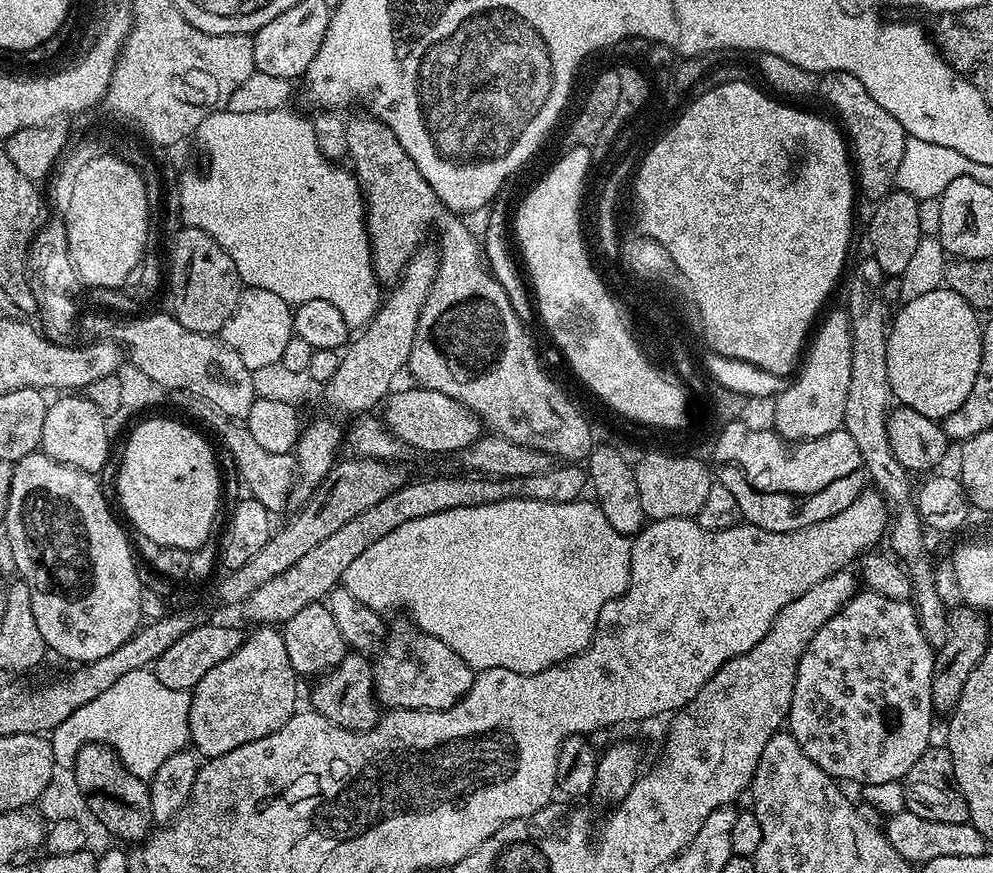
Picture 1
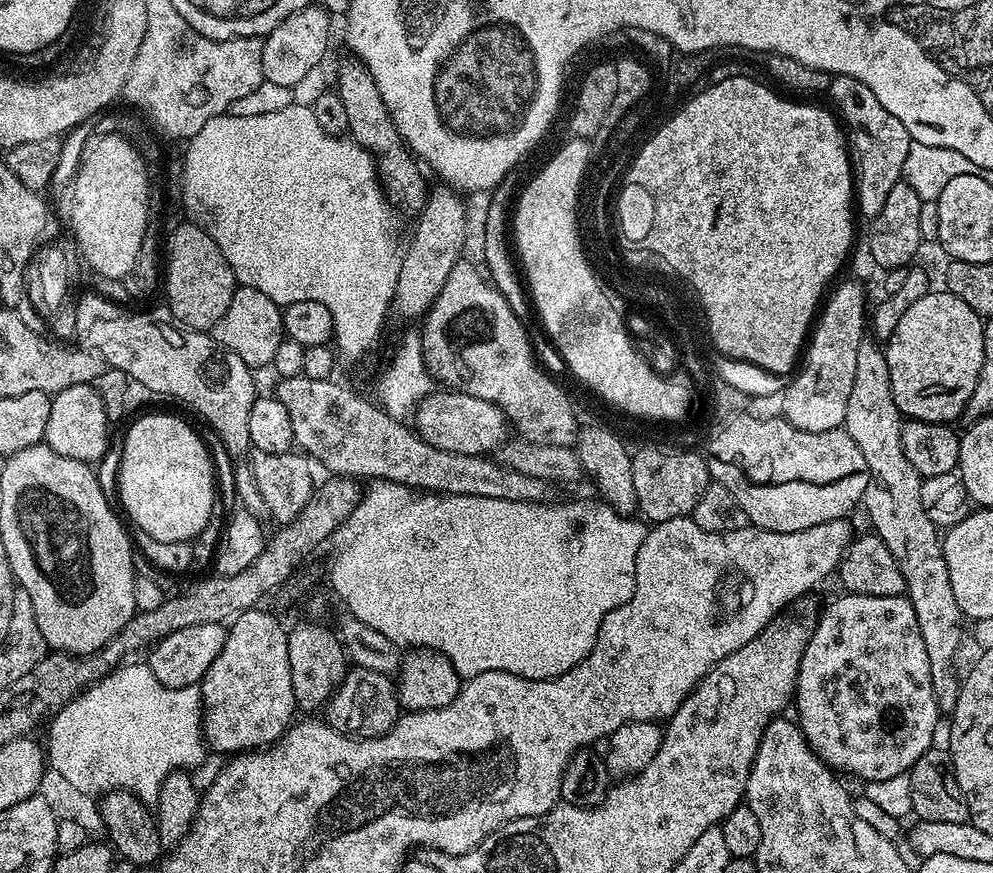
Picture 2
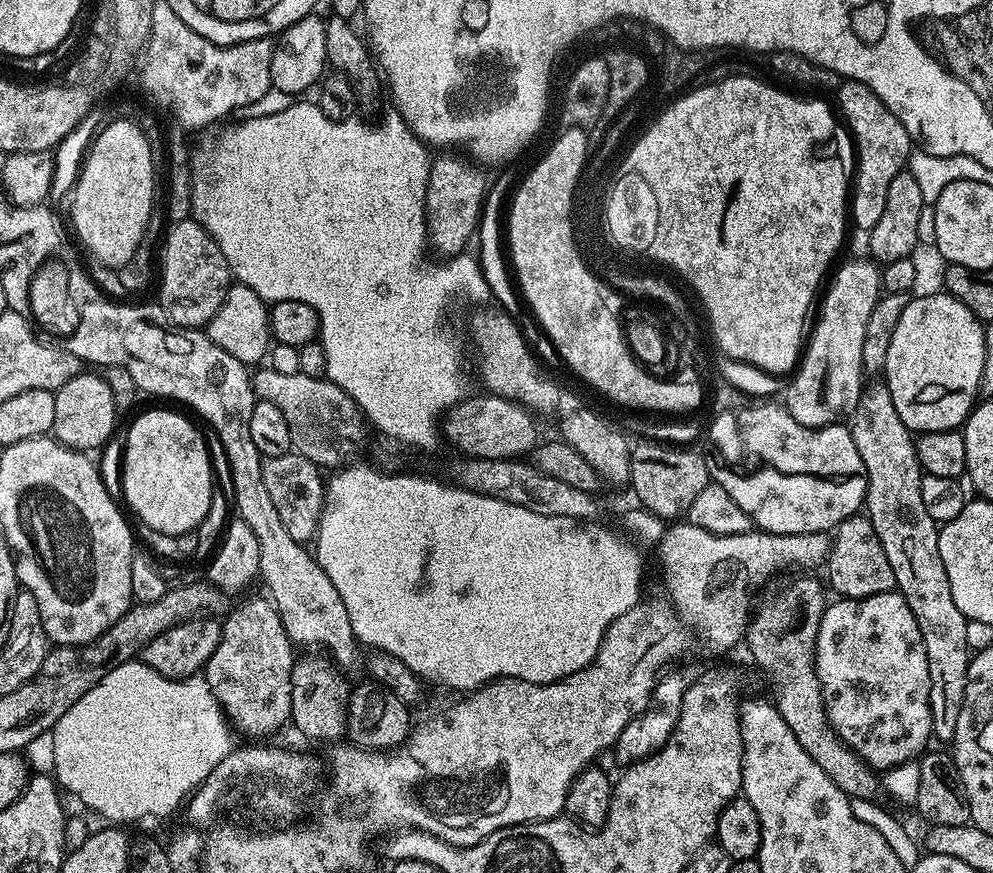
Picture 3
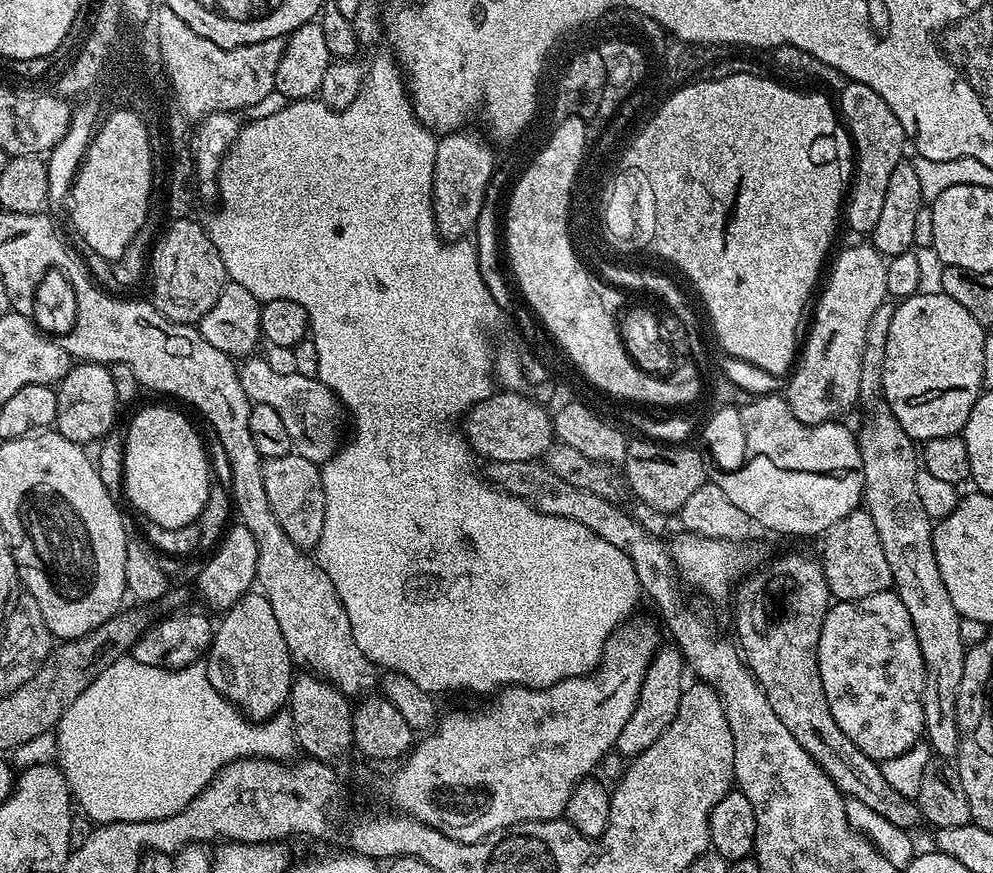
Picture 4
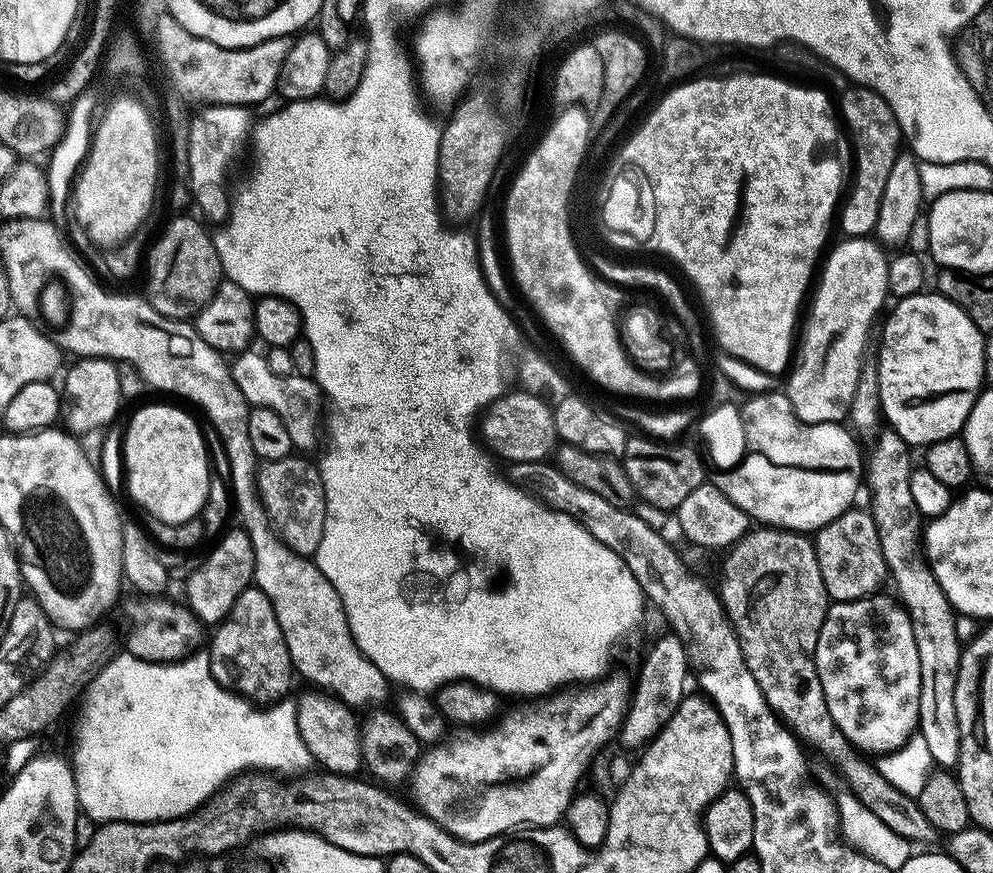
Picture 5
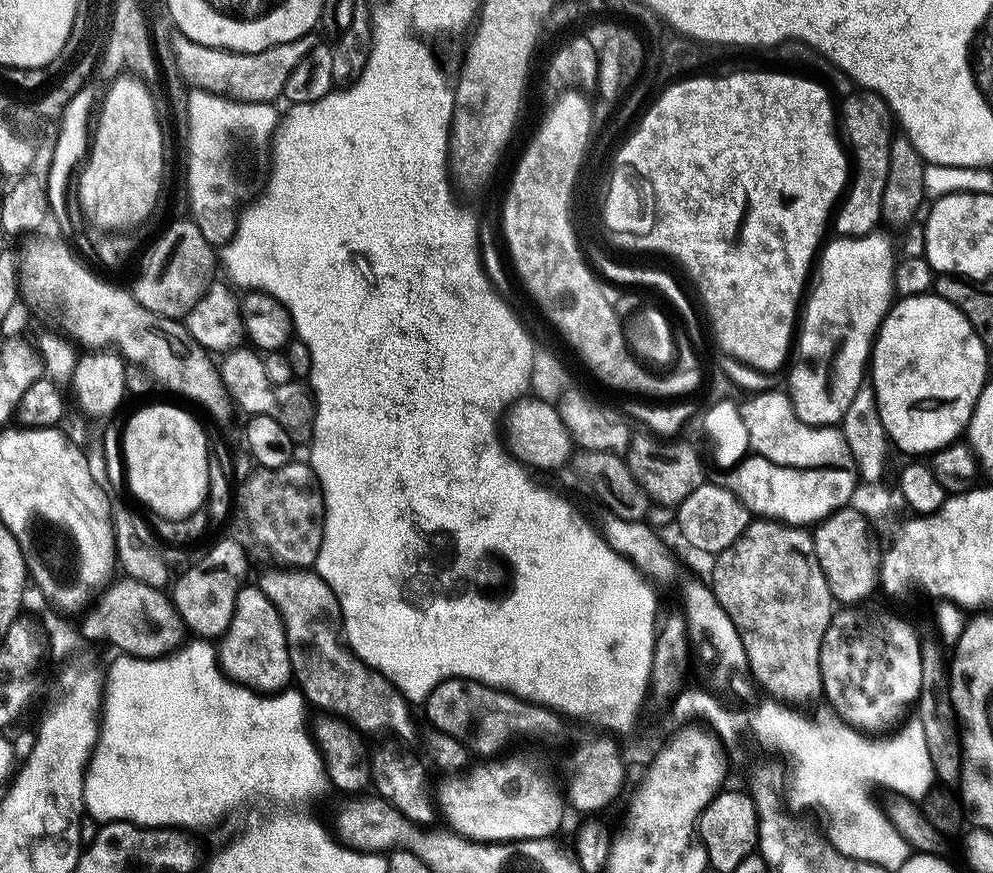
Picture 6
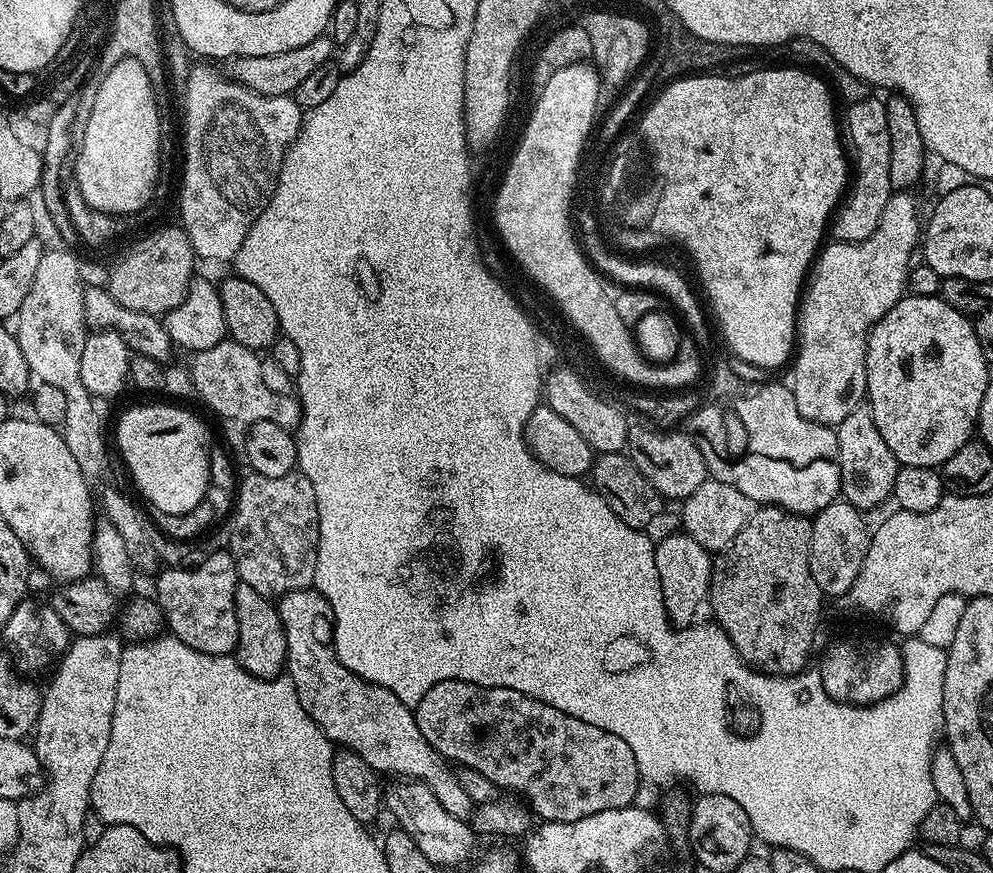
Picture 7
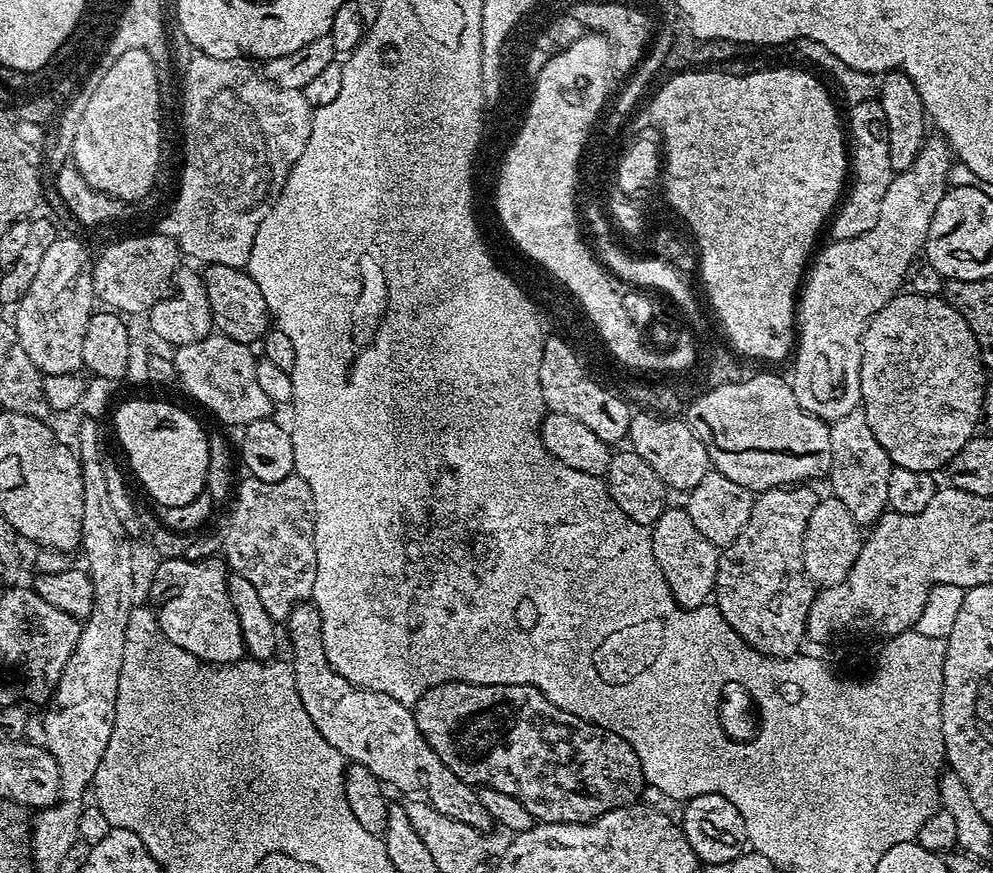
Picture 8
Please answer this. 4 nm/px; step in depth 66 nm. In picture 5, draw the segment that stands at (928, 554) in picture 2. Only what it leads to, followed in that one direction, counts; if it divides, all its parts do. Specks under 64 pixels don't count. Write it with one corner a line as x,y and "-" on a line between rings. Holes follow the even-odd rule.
891,430
881,431
876,442
870,464
866,466
866,484
872,487
876,495
874,515
876,529
880,531
884,561
888,564
891,579
896,579
896,588
900,591
898,600
912,620
918,646
918,662
922,666
918,735
926,742
933,765
940,770
952,770
960,762
960,731
954,706
954,686
958,678
962,643
955,634
952,603
946,598
942,586
938,586
925,559
920,557
918,531
922,526
922,517
913,508
910,498
908,479
914,467
912,456
908,453
911,452
910,446

